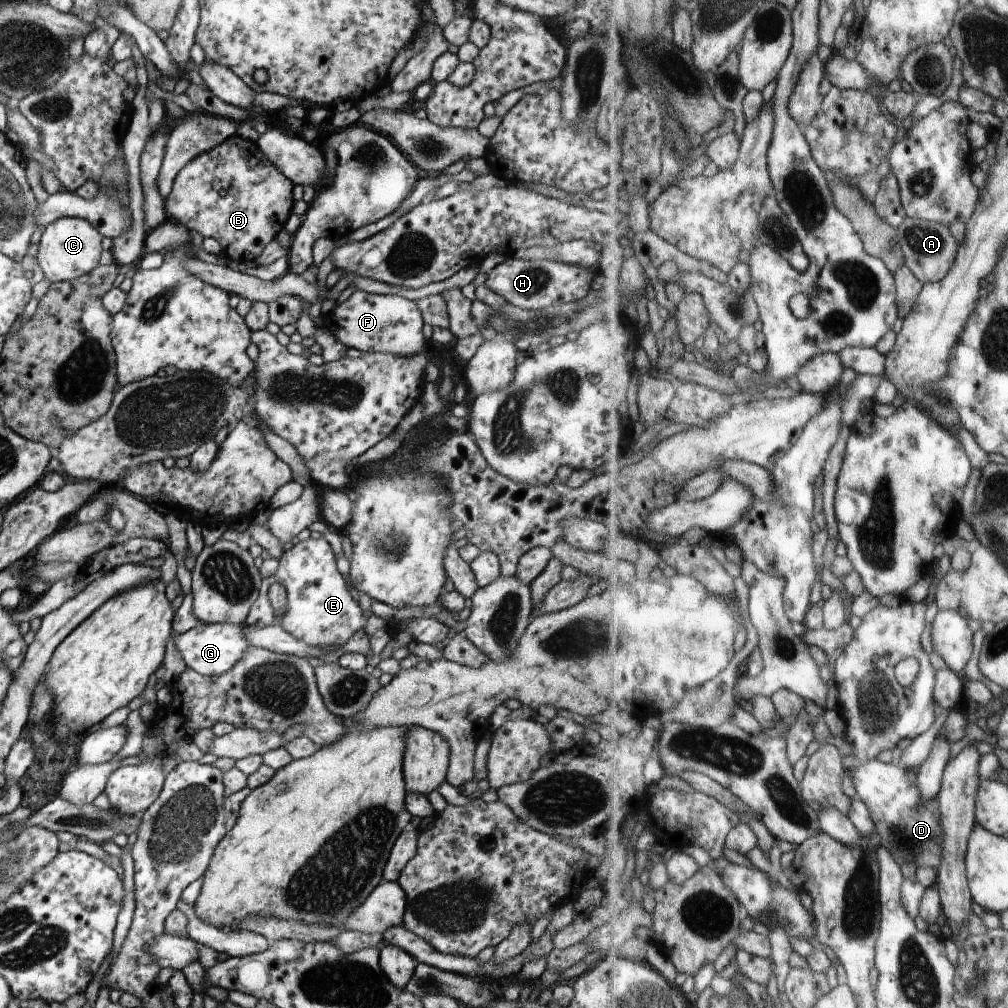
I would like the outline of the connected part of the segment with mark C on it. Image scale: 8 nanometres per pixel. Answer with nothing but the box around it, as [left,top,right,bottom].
[37,217,102,284]

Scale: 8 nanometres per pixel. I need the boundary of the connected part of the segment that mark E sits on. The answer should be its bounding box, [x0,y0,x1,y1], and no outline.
[244,537,367,646]

